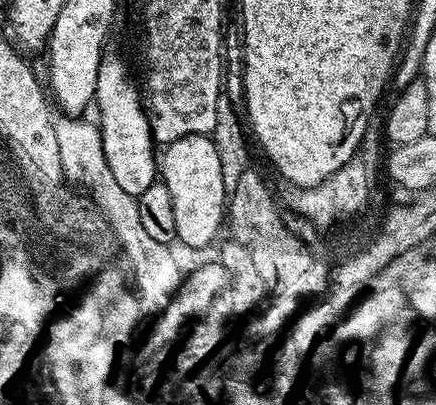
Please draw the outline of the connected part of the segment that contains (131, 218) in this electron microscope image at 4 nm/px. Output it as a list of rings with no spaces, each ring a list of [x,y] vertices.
[[[61,114],[53,121],[55,136],[59,147],[61,172],[65,180],[83,184],[82,189],[91,197],[98,208],[102,210],[112,226],[118,245],[129,257],[132,270],[135,272],[137,284],[141,292],[140,299],[147,300],[157,312],[165,313],[170,309],[178,288],[183,281],[183,269],[173,254],[173,248],[163,241],[152,239],[148,235],[140,219],[136,195],[124,191],[107,164],[103,152],[100,127],[89,123],[85,118]]]

